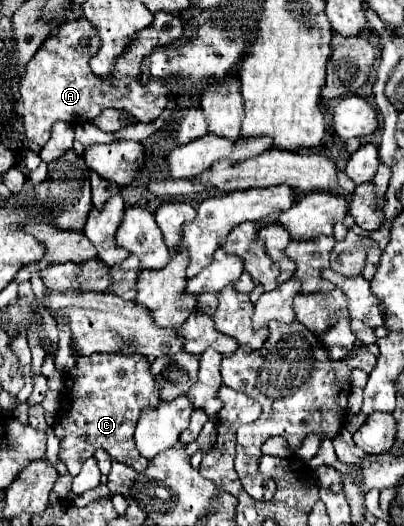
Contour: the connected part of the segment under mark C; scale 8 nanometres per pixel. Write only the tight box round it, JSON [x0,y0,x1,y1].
[55,342,159,477]

